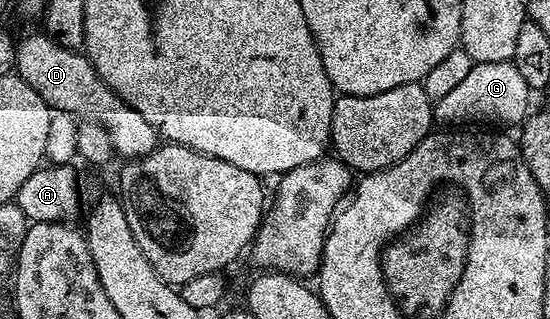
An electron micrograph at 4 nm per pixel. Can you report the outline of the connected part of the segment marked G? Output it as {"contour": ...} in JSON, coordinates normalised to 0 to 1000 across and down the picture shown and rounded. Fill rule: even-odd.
{"contour":[[[929,188],[920,194],[864,197],[853,238],[811,301],[791,313],[787,370],[804,392],[851,392],[855,379],[905,379],[947,389],[964,339],[965,276],[951,251]]]}

